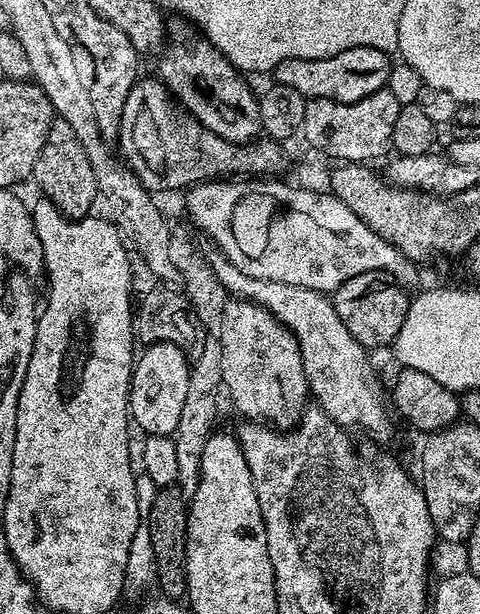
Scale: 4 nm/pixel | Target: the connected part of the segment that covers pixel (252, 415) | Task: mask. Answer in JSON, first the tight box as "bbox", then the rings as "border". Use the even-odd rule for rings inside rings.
{"bbox":[219,299,311,431],"border":[[[229,299],[223,311],[219,340],[222,345],[222,386],[227,395],[229,392],[229,397],[233,400],[234,407],[245,416],[242,418],[248,419],[253,423],[264,423],[278,431],[288,431],[294,428],[297,422],[300,421],[302,410],[306,408],[311,394],[309,391],[309,380],[306,379],[305,372],[303,371],[303,359],[299,351],[299,343],[295,339],[293,332],[289,330],[282,321],[279,321],[274,313],[268,313],[267,310],[263,306],[257,304],[256,301],[252,299]]]}

